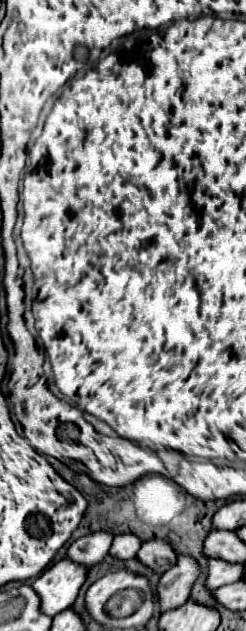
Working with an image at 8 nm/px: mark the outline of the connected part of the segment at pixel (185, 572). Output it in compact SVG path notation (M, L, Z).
M180 554L176 566L166 570L158 584L158 606L162 608L162 612L188 602L192 586L202 578L202 574L204 570L198 560L188 554Z

